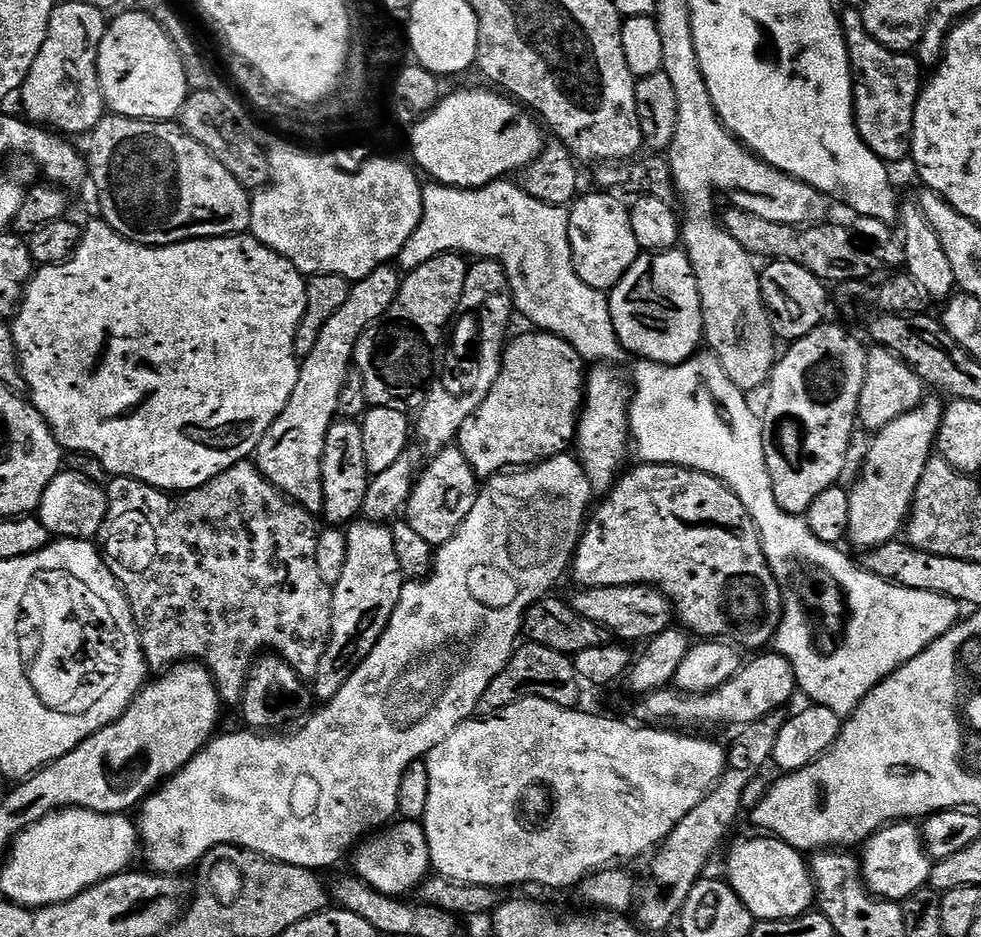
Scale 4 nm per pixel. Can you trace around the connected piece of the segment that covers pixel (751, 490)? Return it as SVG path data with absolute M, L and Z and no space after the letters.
M697 354L689 357L688 360L684 360L681 364L667 365L640 362L637 365L636 373L632 376L633 382L636 383L636 392L634 388L630 396L630 407L628 409L630 440L634 445L635 455L637 452L641 456L639 459L645 464L676 464L679 468L693 468L696 472L710 474L714 478L724 481L725 486L731 488L733 494L742 502L742 506L746 506L746 510L760 535L762 550L766 554L766 562L770 566L774 578L780 583L780 590L784 594L784 616L780 620L780 625L776 631L775 651L782 653L792 663L794 674L796 675L797 689L801 693L805 692L812 699L809 701L813 705L834 710L834 714L838 714L841 718L851 716L855 708L868 697L870 690L874 690L874 686L881 684L887 676L894 674L906 662L918 658L918 654L922 654L935 640L942 638L942 634L946 634L955 624L960 623L962 619L962 613L960 613L962 612L962 605L954 598L950 598L946 594L934 594L930 590L910 590L870 574L857 561L855 564L843 552L845 550L843 547L827 544L818 538L814 538L814 534L810 530L810 526L804 516L791 516L786 510L782 510L782 506L778 506L778 502L774 498L774 482L770 482L770 474L766 470L761 417L758 415L757 409L755 412L748 405L749 397L746 393L738 386L734 386L734 382L730 382L730 378L726 378L726 374L722 370L722 366L716 361L715 356L711 354Z

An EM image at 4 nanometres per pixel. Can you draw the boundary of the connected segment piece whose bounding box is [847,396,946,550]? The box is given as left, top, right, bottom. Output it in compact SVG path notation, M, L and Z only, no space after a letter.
M927 397L914 410L900 415L875 433L861 477L849 489L850 526L847 541L850 544L860 547L860 550L877 548L903 531L911 515L918 482L932 458L945 407L940 399Z

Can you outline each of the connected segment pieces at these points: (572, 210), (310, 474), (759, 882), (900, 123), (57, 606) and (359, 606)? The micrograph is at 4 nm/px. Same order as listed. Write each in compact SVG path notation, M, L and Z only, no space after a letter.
M592 190L589 196L581 195L568 208L568 241L572 251L572 265L582 282L594 290L608 294L616 287L616 283L634 266L634 262L642 254L638 246L638 238L634 238L634 226L630 226L630 208L619 200L619 195L608 190Z
M395 267L393 268L378 268L366 278L352 284L346 302L342 302L334 318L330 318L330 322L322 326L322 334L318 334L314 350L310 350L310 354L303 357L298 382L282 414L278 414L278 418L272 423L270 430L266 430L266 434L256 447L254 463L260 473L292 503L300 505L307 512L320 514L324 511L322 450L326 434L338 416L338 394L349 379L356 340L373 320L378 319L392 305L398 294L402 276Z
M756 834L749 840L731 841L728 852L728 884L742 898L746 910L750 910L753 921L758 920L789 920L803 916L816 904L816 884L812 880L812 870L809 861L797 848L792 848L784 840L778 840L771 834Z
M859 7L848 8L840 16L848 61L852 67L852 105L856 111L856 128L866 146L879 160L909 159L912 150L914 110L922 87L922 65L915 55L895 52L878 42L866 30Z
M58 574L51 580L52 592L40 592L39 583L33 582L22 598L18 616L18 642L26 661L30 686L34 686L42 706L57 715L80 718L82 713L95 707L100 700L114 694L120 682L115 676L120 672L122 656L128 652L126 640L121 624L116 621L116 616L112 616L112 608L104 601L104 596L99 596L84 580L75 574Z
M357 518L347 525L346 567L332 590L332 633L322 662L318 662L318 674L310 681L311 695L317 701L334 698L334 694L346 686L350 674L354 674L370 650L374 650L398 606L405 583L406 577L394 554L391 527L365 518Z

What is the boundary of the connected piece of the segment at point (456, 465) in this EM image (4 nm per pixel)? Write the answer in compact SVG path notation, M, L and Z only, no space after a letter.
M459 446L441 448L433 456L436 457L425 466L424 473L415 477L406 505L406 519L428 544L439 546L450 542L462 522L466 522L466 514L470 514L478 495L478 477Z

